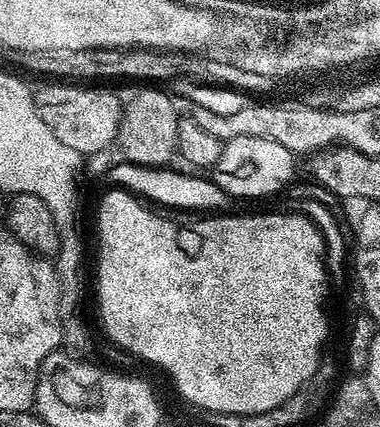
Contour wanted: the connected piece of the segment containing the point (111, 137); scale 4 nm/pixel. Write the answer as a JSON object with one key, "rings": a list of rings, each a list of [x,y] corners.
{"rings":[[[46,85],[35,90],[33,99],[39,116],[50,131],[70,149],[85,156],[101,154],[115,142],[123,115],[123,100],[100,85]]]}

